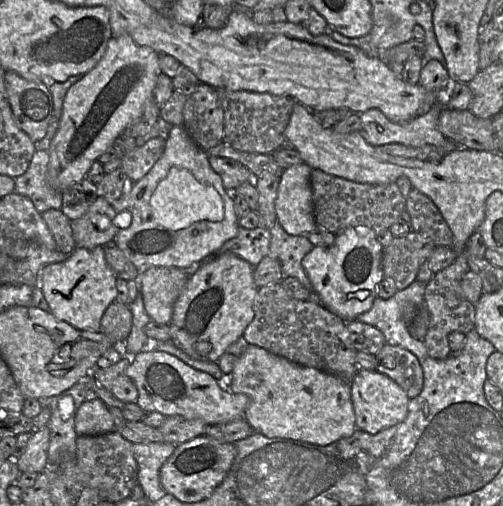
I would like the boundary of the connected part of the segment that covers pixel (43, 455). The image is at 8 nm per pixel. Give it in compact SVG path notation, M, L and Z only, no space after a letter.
M43 427L31 433L32 435L24 453L16 460L16 464L21 473L41 473L47 466L50 430L47 427Z

